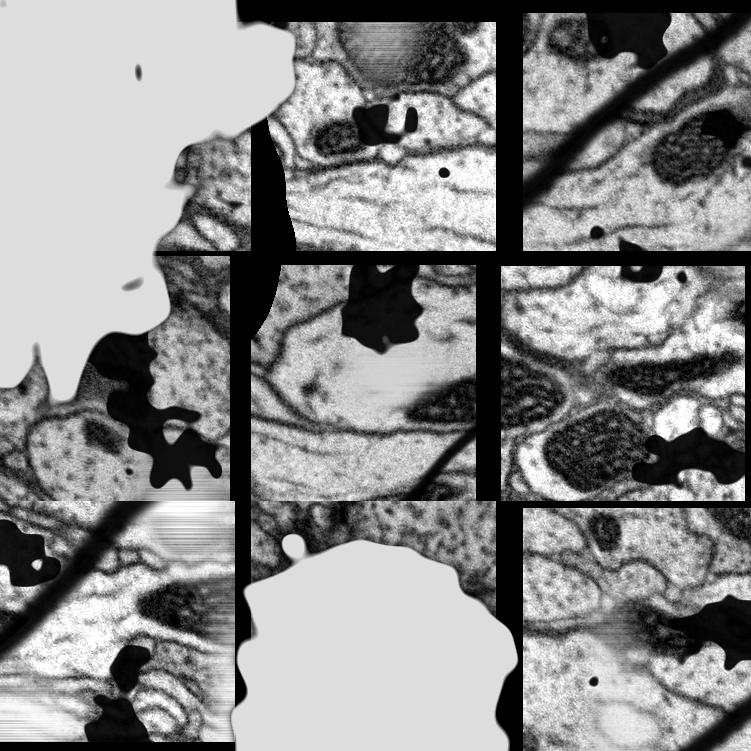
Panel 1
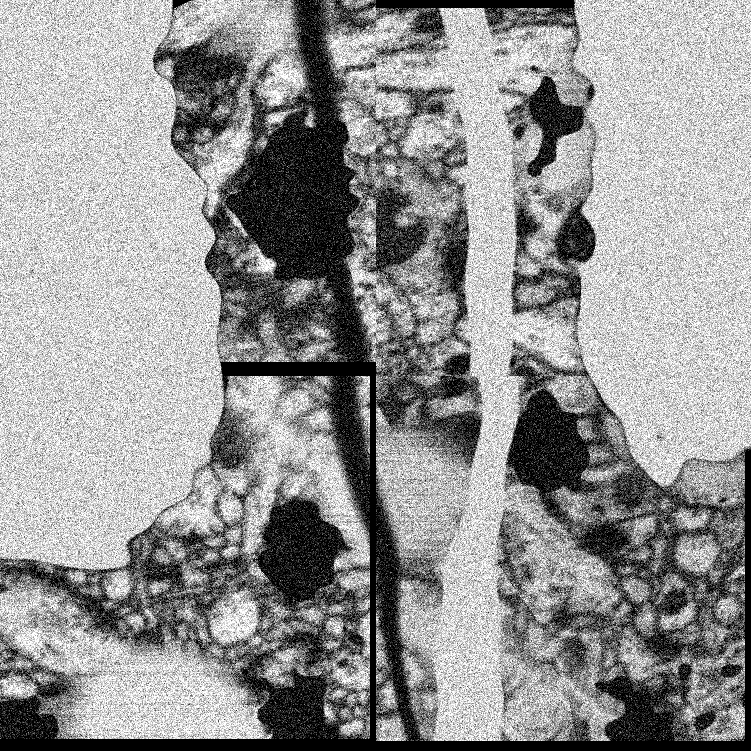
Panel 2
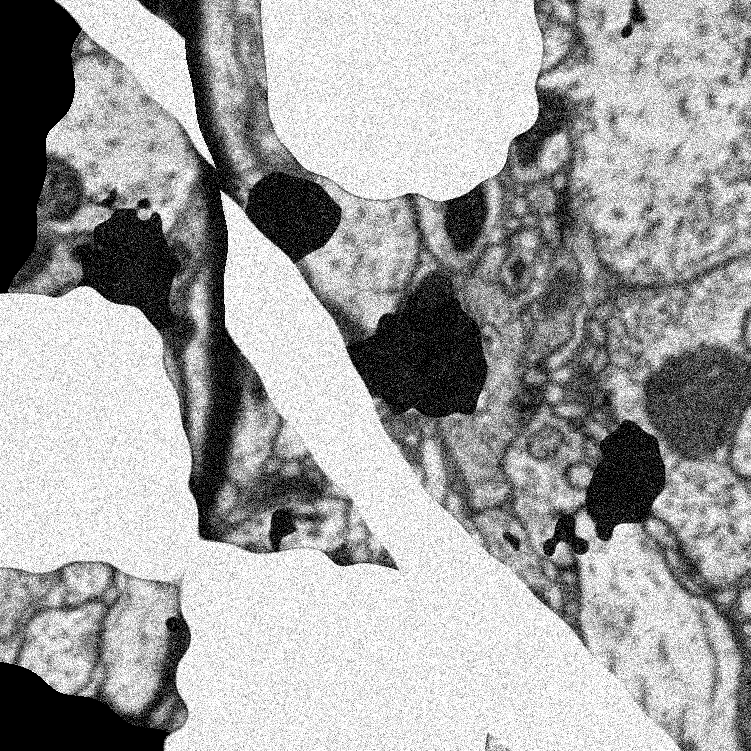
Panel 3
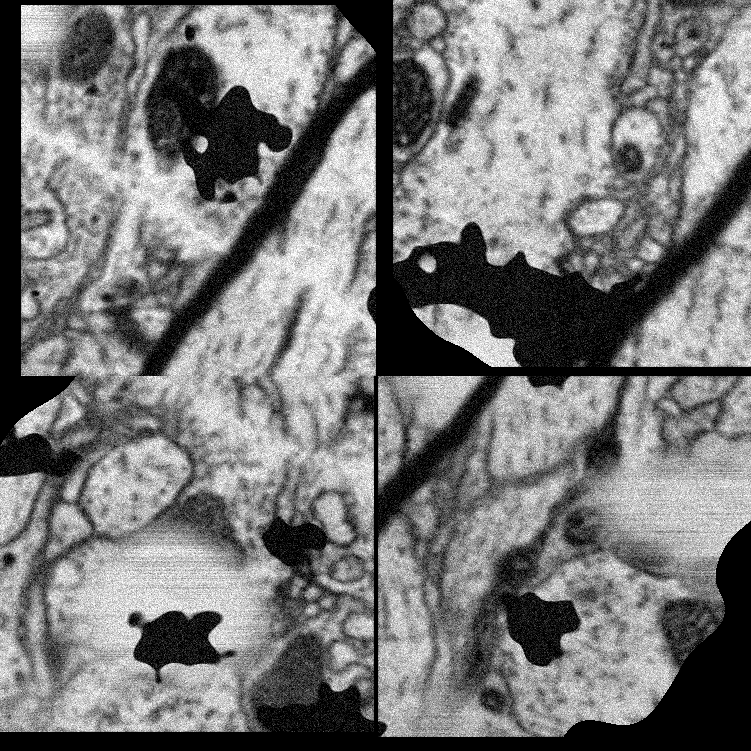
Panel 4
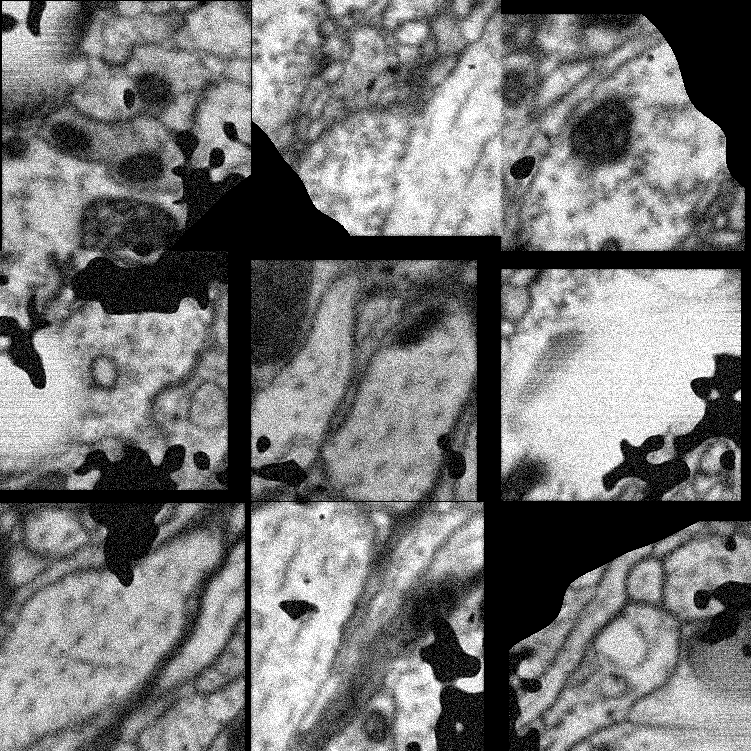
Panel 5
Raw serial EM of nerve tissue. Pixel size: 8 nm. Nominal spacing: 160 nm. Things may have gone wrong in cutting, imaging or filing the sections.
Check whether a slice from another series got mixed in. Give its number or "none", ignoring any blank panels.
2

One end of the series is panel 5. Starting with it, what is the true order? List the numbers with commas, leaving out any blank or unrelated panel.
5, 4, 3, 1

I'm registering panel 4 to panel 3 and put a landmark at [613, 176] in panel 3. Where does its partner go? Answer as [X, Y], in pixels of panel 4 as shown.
[584, 65]

